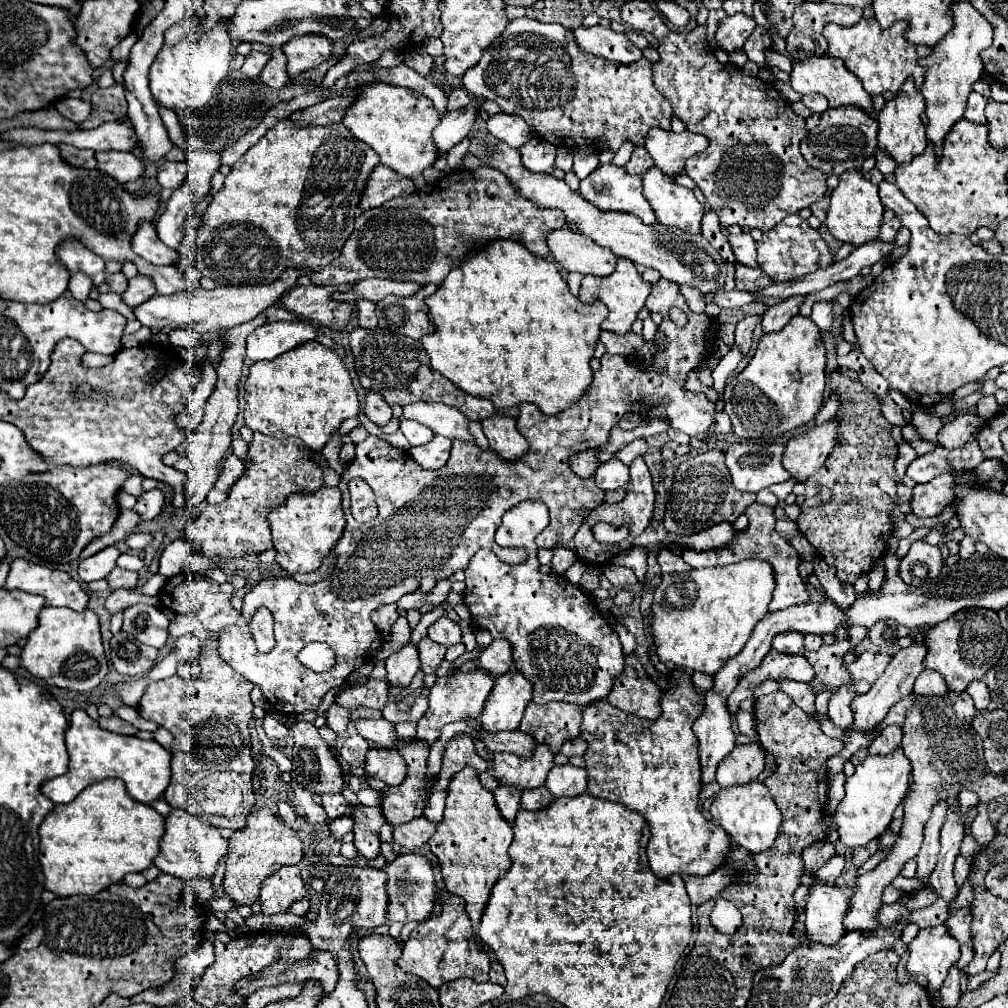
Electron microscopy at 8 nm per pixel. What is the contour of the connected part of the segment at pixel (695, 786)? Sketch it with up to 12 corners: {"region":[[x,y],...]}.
{"region":[[671,673],[661,717],[583,709],[587,793],[645,817],[659,879],[709,875],[731,839],[699,811],[693,721]]}

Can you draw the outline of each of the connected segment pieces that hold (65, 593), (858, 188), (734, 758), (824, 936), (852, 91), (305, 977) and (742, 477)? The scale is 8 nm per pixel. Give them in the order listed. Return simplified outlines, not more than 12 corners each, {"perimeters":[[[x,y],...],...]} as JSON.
{"perimeters":[[[25,559],[11,563],[5,589],[45,605],[85,611],[87,591],[69,573]],[[859,171],[839,175],[829,233],[859,247],[879,237],[877,185]],[[759,743],[737,745],[717,767],[721,787],[751,783],[765,769]],[[813,883],[805,907],[807,945],[835,945],[847,929],[849,897]],[[833,57],[793,63],[791,87],[829,107],[873,113],[861,81]],[[331,953],[303,961],[277,961],[257,977],[237,981],[249,997],[261,987],[319,981],[325,995],[339,979]],[[731,443],[725,465],[739,491],[783,483],[785,445]]]}

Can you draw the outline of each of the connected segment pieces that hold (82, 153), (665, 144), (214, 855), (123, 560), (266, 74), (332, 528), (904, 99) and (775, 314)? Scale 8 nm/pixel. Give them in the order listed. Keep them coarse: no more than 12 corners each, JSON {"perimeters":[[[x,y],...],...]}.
{"perimeters":[[[59,145],[61,157],[83,169],[95,169],[95,151]],[[651,129],[645,149],[667,177],[679,175],[707,137]],[[173,809],[153,865],[191,881],[211,879],[227,841]],[[121,554],[117,566],[139,571],[144,562],[138,556]],[[271,49],[261,73],[267,87],[281,89],[289,79],[287,57]],[[339,487],[269,513],[275,561],[315,571],[345,529]],[[907,79],[877,115],[897,165],[925,151],[923,95]],[[805,295],[769,307],[763,333],[781,331],[799,313]]]}

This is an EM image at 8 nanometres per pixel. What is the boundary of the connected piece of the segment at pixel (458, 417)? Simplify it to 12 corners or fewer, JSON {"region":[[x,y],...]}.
{"region":[[447,405],[403,407],[403,417],[447,439],[475,441],[469,419]]}

